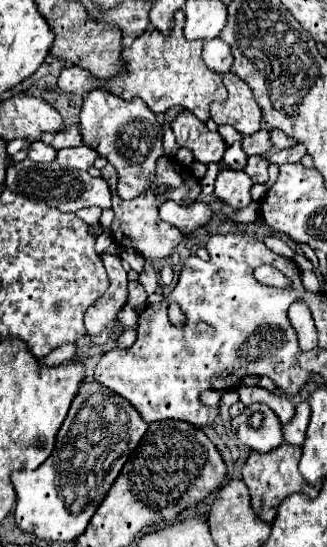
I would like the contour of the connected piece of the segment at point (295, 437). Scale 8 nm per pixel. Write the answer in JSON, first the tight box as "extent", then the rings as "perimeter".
{"extent":[283,402,309,446],"perimeter":[[[299,402],[295,406],[295,416],[289,424],[283,426],[283,436],[285,436],[285,442],[291,444],[291,446],[301,446],[303,440],[305,440],[305,430],[307,430],[307,424],[309,424],[309,402]]]}

